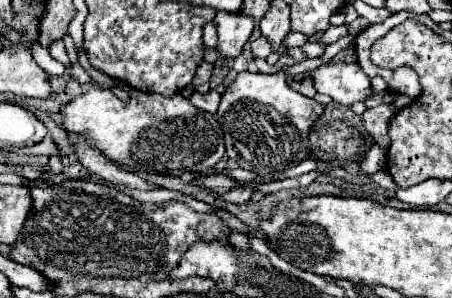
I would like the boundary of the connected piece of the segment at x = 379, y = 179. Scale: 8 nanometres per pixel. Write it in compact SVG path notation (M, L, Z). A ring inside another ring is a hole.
M374 173L374 175L370 175L370 179L372 179L376 185L380 185L380 187L384 187L384 189L388 189L388 191L396 191L396 189L398 189L398 185L390 179L388 173Z

